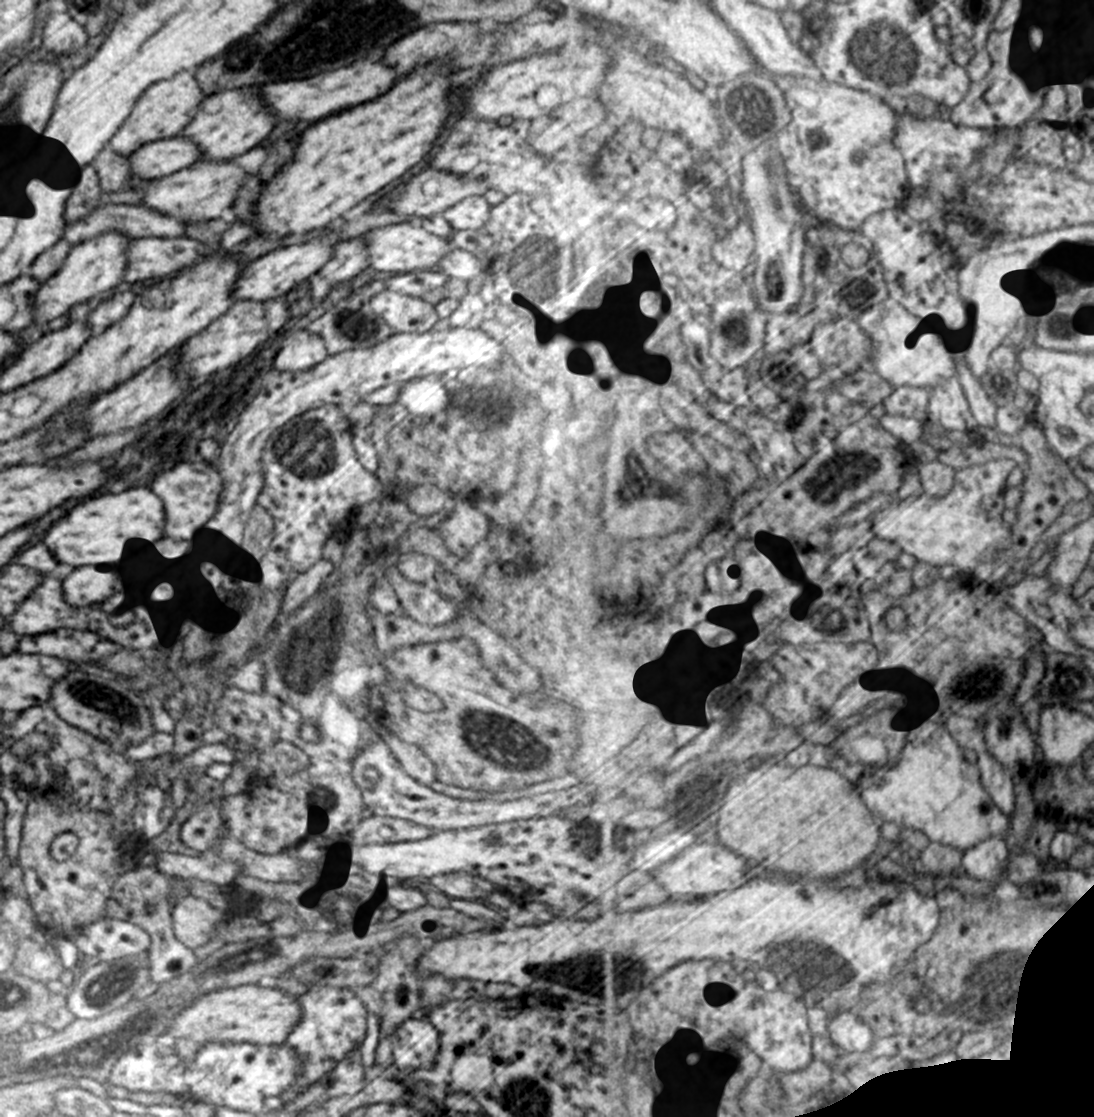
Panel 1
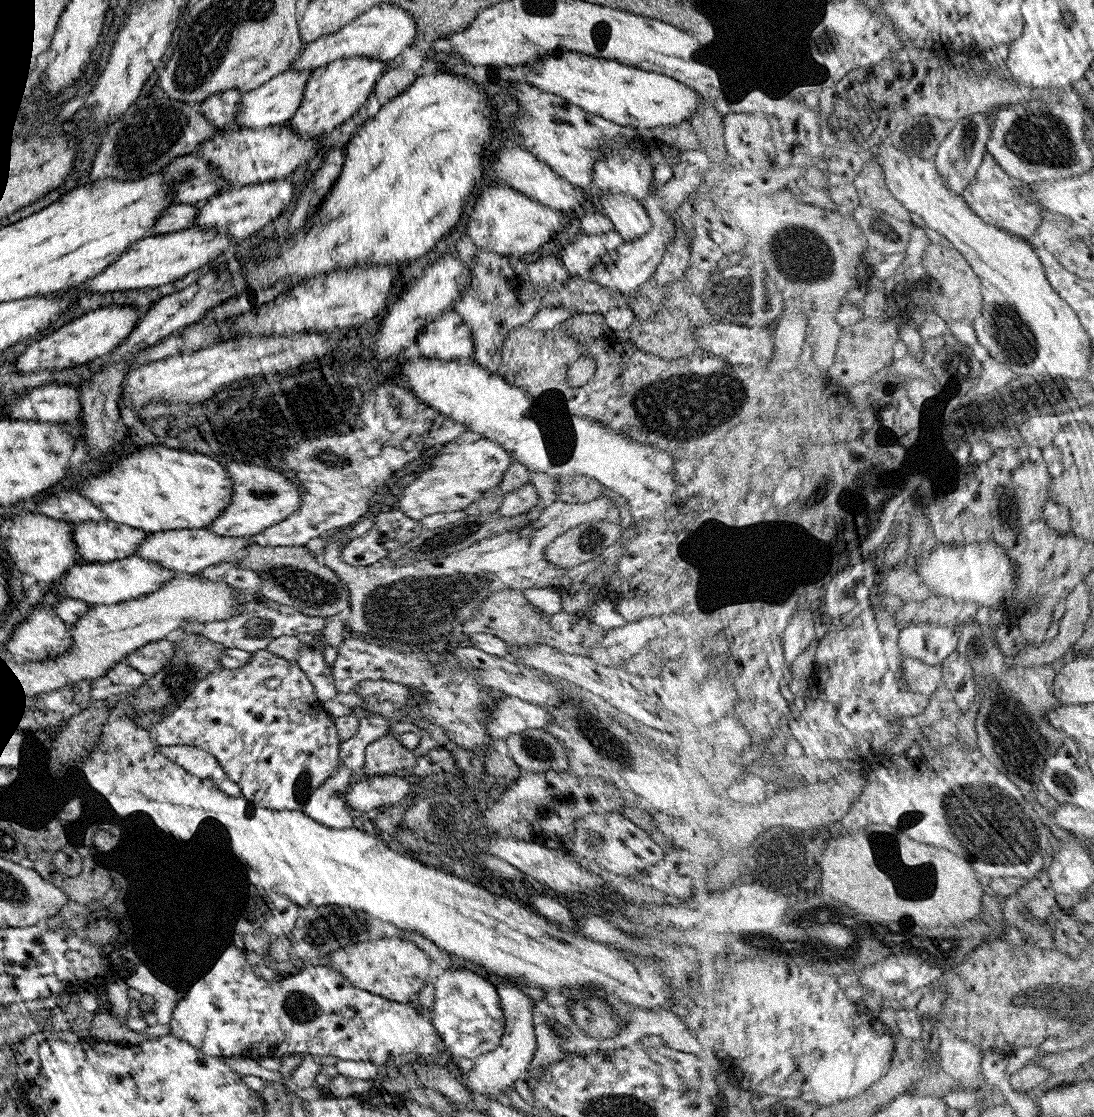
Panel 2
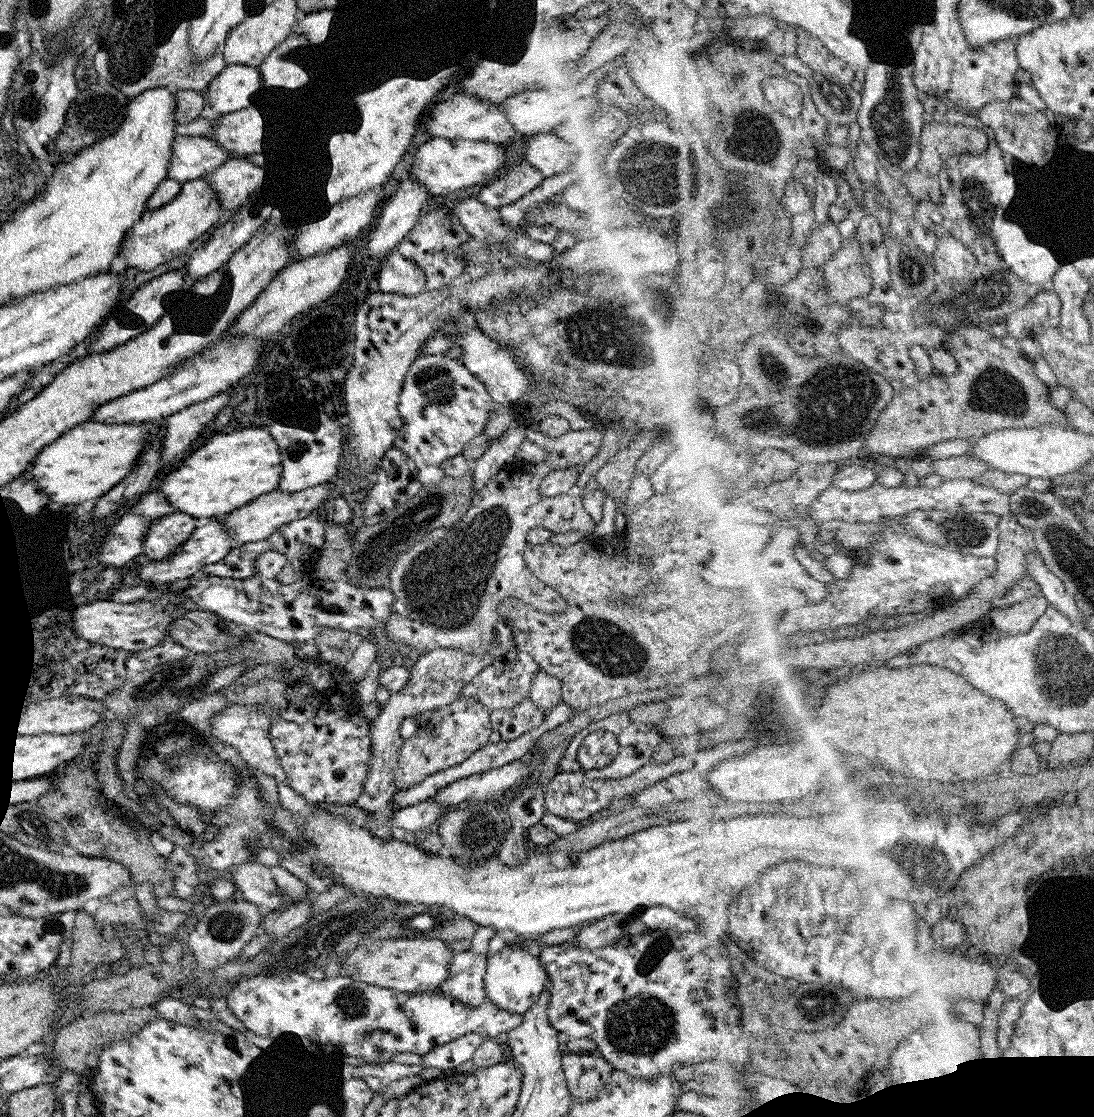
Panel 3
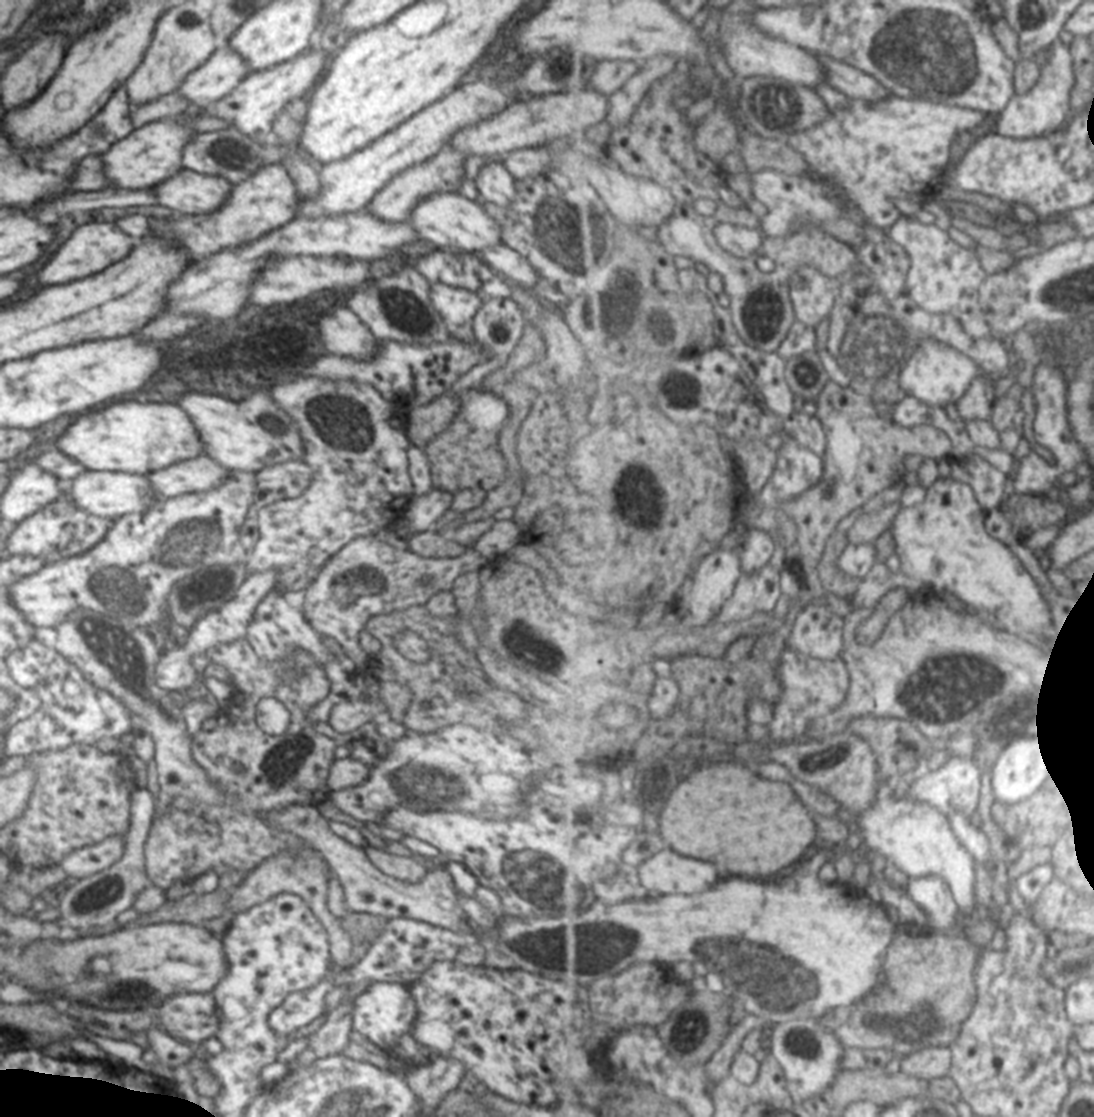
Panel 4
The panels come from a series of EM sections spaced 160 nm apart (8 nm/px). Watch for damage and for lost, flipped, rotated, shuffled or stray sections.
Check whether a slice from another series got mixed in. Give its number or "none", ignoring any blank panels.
none

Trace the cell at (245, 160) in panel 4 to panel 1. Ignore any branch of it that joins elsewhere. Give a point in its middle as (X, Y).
(134, 221)

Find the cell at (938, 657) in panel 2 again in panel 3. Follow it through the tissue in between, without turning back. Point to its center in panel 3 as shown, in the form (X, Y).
(866, 506)

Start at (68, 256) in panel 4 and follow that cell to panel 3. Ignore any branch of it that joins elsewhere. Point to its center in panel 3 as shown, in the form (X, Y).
(145, 307)

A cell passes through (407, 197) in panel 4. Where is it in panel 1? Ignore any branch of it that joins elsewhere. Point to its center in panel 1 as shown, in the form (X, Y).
(348, 259)

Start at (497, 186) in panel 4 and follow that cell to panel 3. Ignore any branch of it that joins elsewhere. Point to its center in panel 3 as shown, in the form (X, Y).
(533, 111)

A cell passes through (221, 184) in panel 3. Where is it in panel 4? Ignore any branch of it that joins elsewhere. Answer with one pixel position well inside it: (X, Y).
(190, 193)

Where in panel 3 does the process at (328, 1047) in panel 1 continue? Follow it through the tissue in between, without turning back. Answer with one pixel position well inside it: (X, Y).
(465, 974)

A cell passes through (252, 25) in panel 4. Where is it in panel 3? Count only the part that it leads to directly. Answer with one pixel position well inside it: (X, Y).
(287, 74)

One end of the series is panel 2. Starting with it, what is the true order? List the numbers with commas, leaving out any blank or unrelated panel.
2, 3, 1, 4

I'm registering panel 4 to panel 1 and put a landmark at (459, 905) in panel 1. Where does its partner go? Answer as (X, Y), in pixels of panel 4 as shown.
(426, 864)

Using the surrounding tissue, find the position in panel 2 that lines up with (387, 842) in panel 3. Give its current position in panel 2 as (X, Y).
(332, 839)

